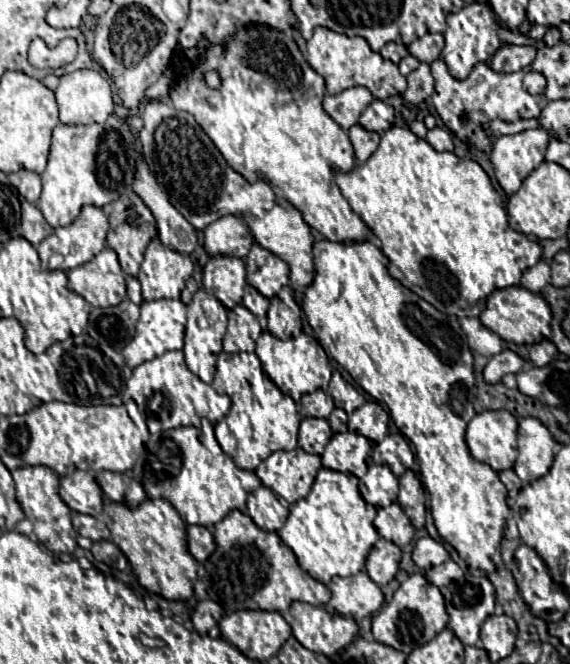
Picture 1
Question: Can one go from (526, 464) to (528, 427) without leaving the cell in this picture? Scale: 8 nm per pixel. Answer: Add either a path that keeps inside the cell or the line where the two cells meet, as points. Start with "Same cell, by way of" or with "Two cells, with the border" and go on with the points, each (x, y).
Same cell, by way of (540, 434)

